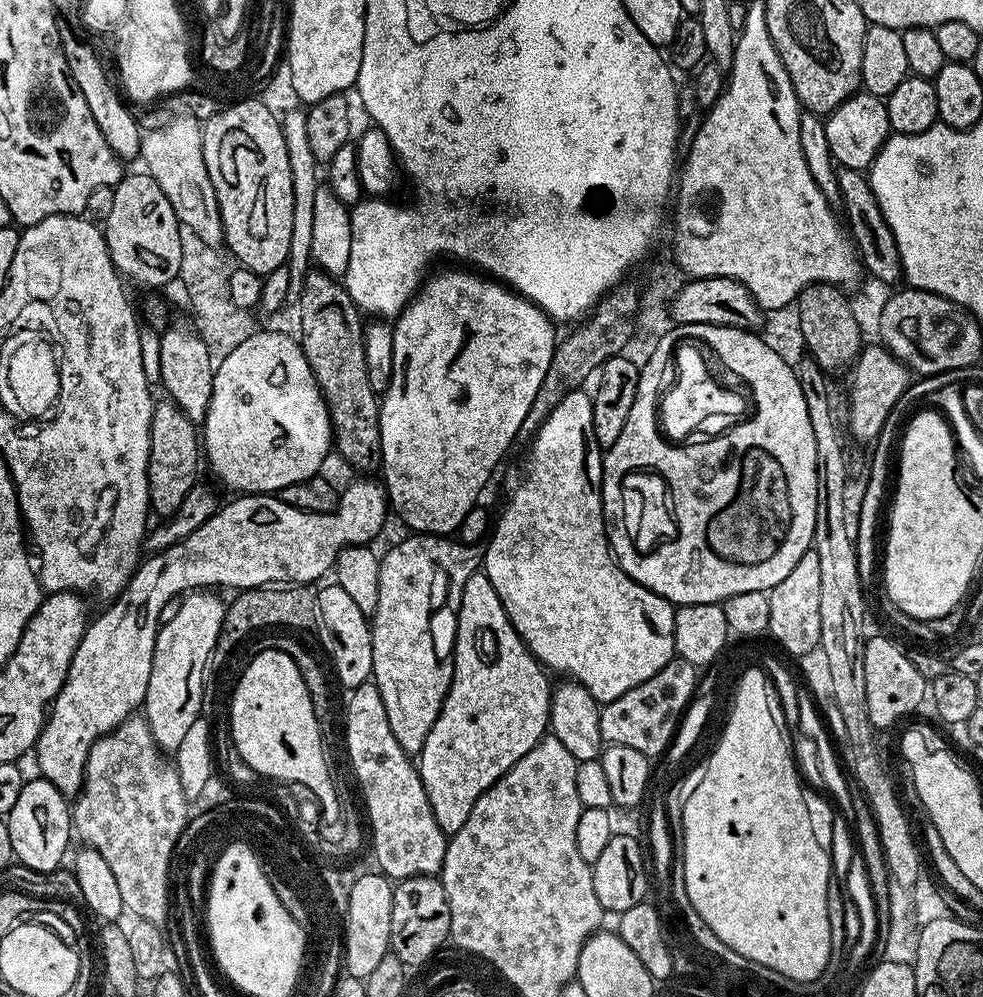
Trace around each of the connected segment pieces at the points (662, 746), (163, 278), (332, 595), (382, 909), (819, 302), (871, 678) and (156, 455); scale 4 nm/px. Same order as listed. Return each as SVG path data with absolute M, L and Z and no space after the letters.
M673 658L634 690L626 690L622 698L614 698L600 709L600 739L605 745L631 746L638 754L655 758L667 753L685 712L697 692L697 665Z
M139 171L133 176L125 174L111 189L112 205L102 231L110 258L125 281L133 280L144 288L160 288L178 277L182 261L182 225L174 214L174 206L170 206L170 198L162 194L158 182L154 182L147 171Z
M334 582L322 587L316 593L316 615L319 627L324 627L324 644L332 655L336 676L351 690L360 684L369 683L372 674L372 626L369 617L358 610L354 598Z
M371 870L365 876L357 875L353 886L348 890L348 915L344 921L342 943L343 967L347 975L367 980L378 962L390 952L390 910L394 906L392 897L393 881L379 871Z
M814 283L802 289L794 305L798 310L807 355L813 358L826 374L832 374L844 366L851 367L864 346L864 335L856 324L849 297L843 289L830 283Z
M884 636L865 639L866 706L869 707L869 722L873 729L888 728L908 716L926 700L926 683L914 668L909 653L900 649Z
M167 398L157 399L150 422L150 454L148 455L148 502L160 518L173 516L182 506L182 498L198 482L196 471L202 468L202 440L198 428L178 405Z

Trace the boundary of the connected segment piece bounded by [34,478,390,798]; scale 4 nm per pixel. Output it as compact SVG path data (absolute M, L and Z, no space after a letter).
M356 478L348 489L340 492L340 501L336 504L335 512L327 512L326 514L314 514L313 512L303 512L294 506L290 506L286 502L282 502L279 495L276 494L240 494L229 504L221 503L216 509L216 513L206 522L202 522L202 526L198 526L198 530L194 530L194 534L190 534L186 538L182 538L182 542L178 542L174 546L170 546L164 552L158 552L149 555L148 561L141 563L139 567L133 571L128 577L127 584L120 591L119 596L115 597L107 605L108 608L100 617L93 619L91 623L84 629L84 637L82 642L78 642L78 650L74 650L74 658L70 662L70 670L66 674L66 682L62 686L62 690L56 695L55 700L50 705L50 711L44 722L44 729L40 731L40 736L36 740L34 749L34 757L36 756L36 764L40 767L39 775L43 779L48 780L59 790L66 798L72 798L79 793L80 788L84 784L84 767L88 761L90 750L94 746L94 742L98 738L102 738L107 732L113 730L121 724L123 720L128 719L143 705L146 698L146 686L150 686L150 666L154 658L154 642L156 634L160 631L161 622L159 615L162 613L162 606L166 606L166 602L183 597L185 594L193 590L221 590L220 588L236 588L235 590L247 590L249 588L263 588L265 586L291 586L293 584L312 584L316 582L319 576L324 576L333 571L338 554L344 549L354 546L355 544L371 545L372 539L379 534L384 528L384 519L387 518L388 512L390 516L390 505L388 497L381 485L372 481L372 478Z

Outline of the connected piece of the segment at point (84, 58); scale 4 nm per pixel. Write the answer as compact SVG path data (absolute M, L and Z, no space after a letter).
M67 26L61 27L60 45L64 51L70 74L74 78L78 90L82 90L82 98L86 98L86 106L90 106L90 114L94 114L94 122L98 122L98 130L102 134L102 138L106 138L106 142L121 161L129 162L128 160L132 159L135 161L140 155L142 129L137 124L134 112L131 112L133 109L129 107L125 97L118 91L117 85L113 81L113 85L108 81L108 72L104 69L103 62L96 57L95 50L74 29L67 28Z

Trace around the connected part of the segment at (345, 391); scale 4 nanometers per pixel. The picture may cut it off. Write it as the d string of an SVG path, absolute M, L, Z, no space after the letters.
M319 270L309 271L304 282L304 289L298 303L300 310L300 332L298 339L300 348L306 354L306 362L310 362L310 370L318 382L320 392L330 414L332 423L332 439L335 451L340 451L340 456L352 468L357 468L357 473L372 474L372 471L381 467L380 463L380 401L370 388L366 372L366 342L364 341L365 321L356 303L350 298L348 289L337 277L328 276Z

